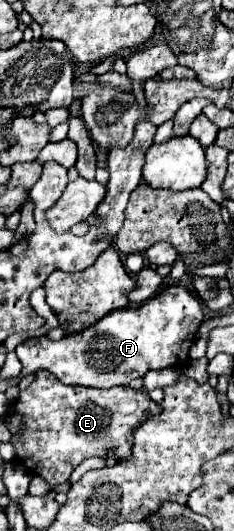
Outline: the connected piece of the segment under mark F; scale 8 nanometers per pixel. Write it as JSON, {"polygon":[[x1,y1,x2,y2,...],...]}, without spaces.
{"polygon":[[169,287,139,307,127,307,103,317,95,327,81,333,51,341,45,335,27,339,17,345,17,357,23,365,21,377,51,371,65,385,85,385,109,389,127,385,135,377,143,377,151,369,183,365,189,359,189,347,197,339,203,309,197,297,185,287]]}

